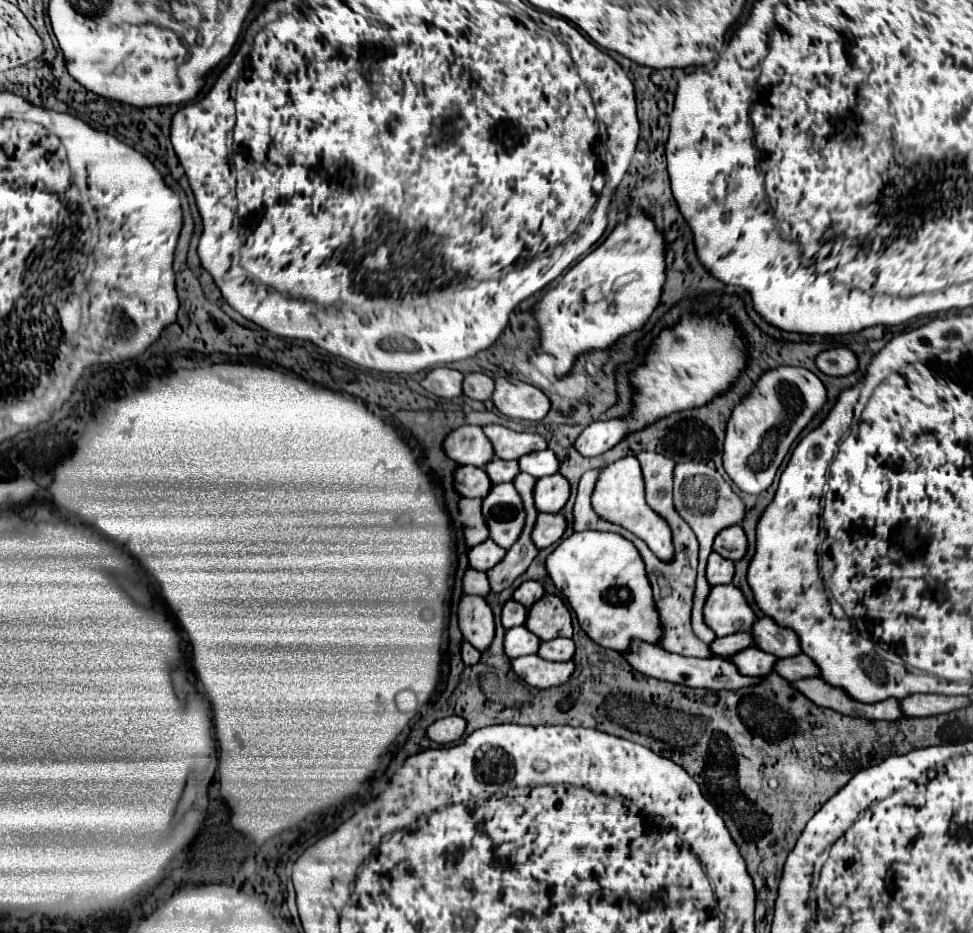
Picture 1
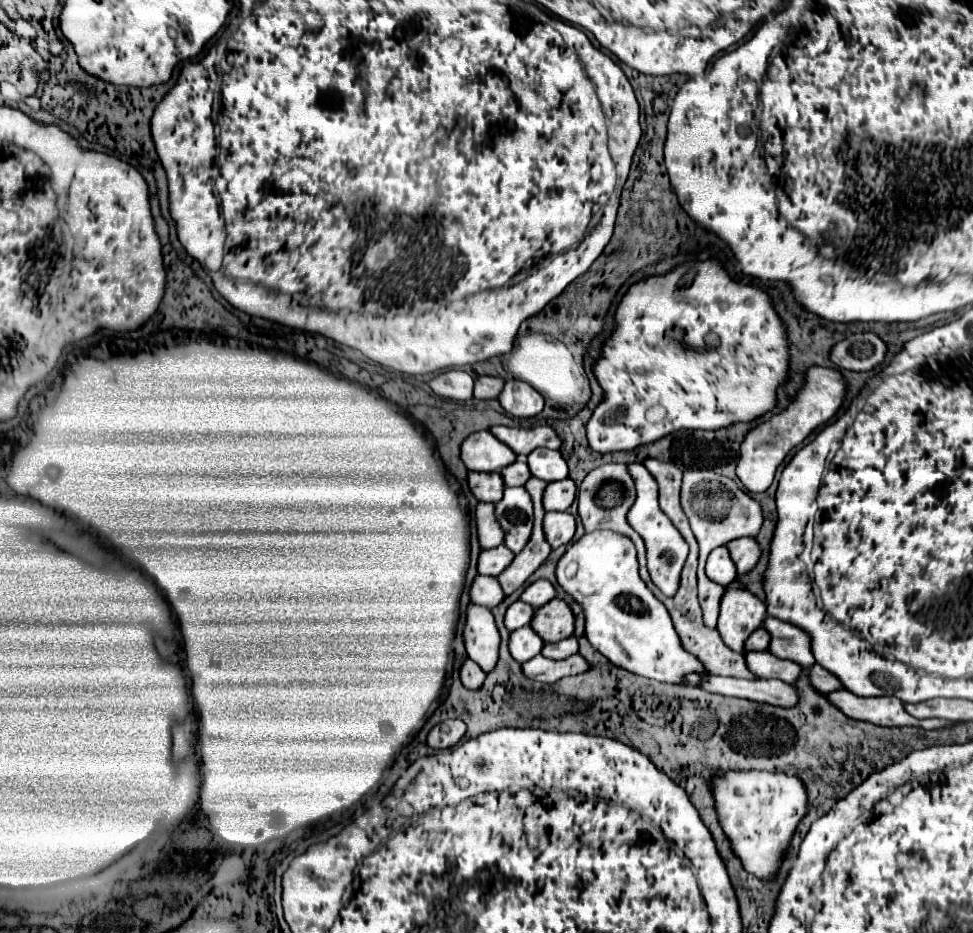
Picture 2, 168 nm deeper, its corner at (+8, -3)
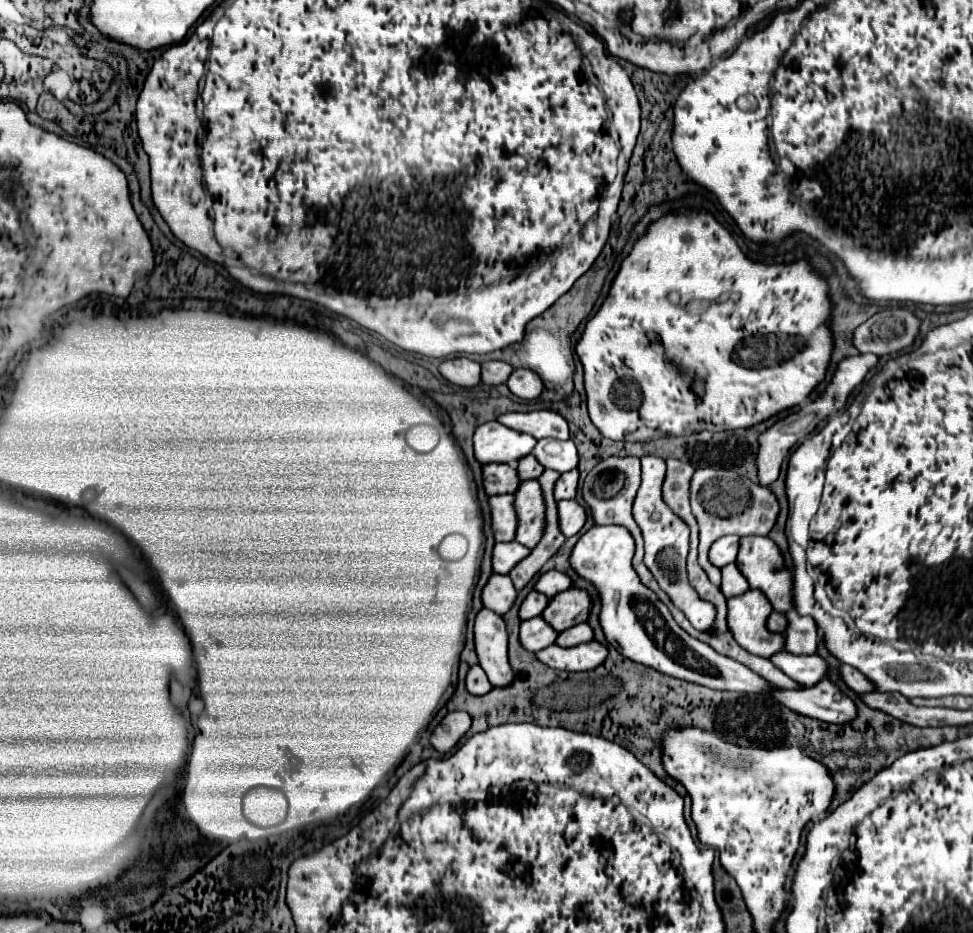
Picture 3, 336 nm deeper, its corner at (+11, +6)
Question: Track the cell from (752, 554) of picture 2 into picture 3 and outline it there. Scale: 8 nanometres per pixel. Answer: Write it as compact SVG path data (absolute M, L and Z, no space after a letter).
M745 537L741 539L737 567L749 581L751 589L759 589L771 601L773 609L779 613L787 613L793 609L793 573L785 569L783 555L779 547L769 537Z

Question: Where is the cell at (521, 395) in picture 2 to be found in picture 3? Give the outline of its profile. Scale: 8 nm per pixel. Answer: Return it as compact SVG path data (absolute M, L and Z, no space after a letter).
M515 369L507 381L507 387L511 389L513 395L517 395L519 399L537 399L543 391L543 381L541 377L531 371L531 369Z

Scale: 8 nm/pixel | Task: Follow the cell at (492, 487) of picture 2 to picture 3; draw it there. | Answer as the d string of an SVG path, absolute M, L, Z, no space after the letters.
M489 463L483 467L483 485L487 495L515 493L521 485L517 469L503 463Z

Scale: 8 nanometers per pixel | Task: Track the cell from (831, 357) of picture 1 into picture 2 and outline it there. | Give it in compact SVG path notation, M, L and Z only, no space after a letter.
M852 334L832 346L830 360L840 370L866 372L884 360L886 344L876 334Z

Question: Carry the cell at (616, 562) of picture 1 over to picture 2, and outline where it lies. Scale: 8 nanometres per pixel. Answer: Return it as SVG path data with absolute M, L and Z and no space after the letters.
M596 530L596 532L584 534L558 560L556 582L562 586L562 590L568 596L572 596L574 602L578 602L582 606L582 612L586 618L586 636L588 636L590 644L600 654L604 654L612 664L616 664L628 672L634 672L638 676L652 678L658 682L668 682L668 684L682 684L682 678L690 672L700 672L700 674L706 672L704 666L692 654L682 650L668 610L642 582L642 578L638 574L636 548L628 536L622 536L616 532L606 532L606 530Z

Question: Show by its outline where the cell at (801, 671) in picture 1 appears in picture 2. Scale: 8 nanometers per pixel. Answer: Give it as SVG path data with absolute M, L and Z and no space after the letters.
M812 664L804 672L808 674L808 680L810 680L812 688L816 688L818 692L832 692L832 690L842 688L842 684L838 682L838 678L832 676L828 670L824 670L820 664Z

